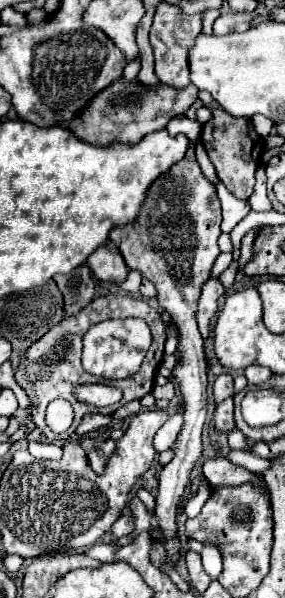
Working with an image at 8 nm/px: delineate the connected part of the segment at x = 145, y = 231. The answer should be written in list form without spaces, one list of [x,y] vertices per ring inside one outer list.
[[[189,146],[183,160],[159,176],[147,192],[139,218],[123,228],[111,230],[111,242],[121,250],[129,268],[139,270],[143,278],[151,280],[157,288],[157,302],[171,314],[171,322],[179,332],[177,362],[173,378],[183,394],[185,424],[175,440],[175,458],[159,472],[159,494],[155,518],[165,536],[165,550],[173,564],[181,558],[181,542],[177,538],[177,506],[189,482],[191,468],[201,456],[201,430],[207,414],[207,372],[203,340],[197,330],[197,302],[201,286],[209,278],[209,270],[219,256],[217,238],[221,234],[221,204],[215,186],[209,184],[195,160],[195,148]]]

